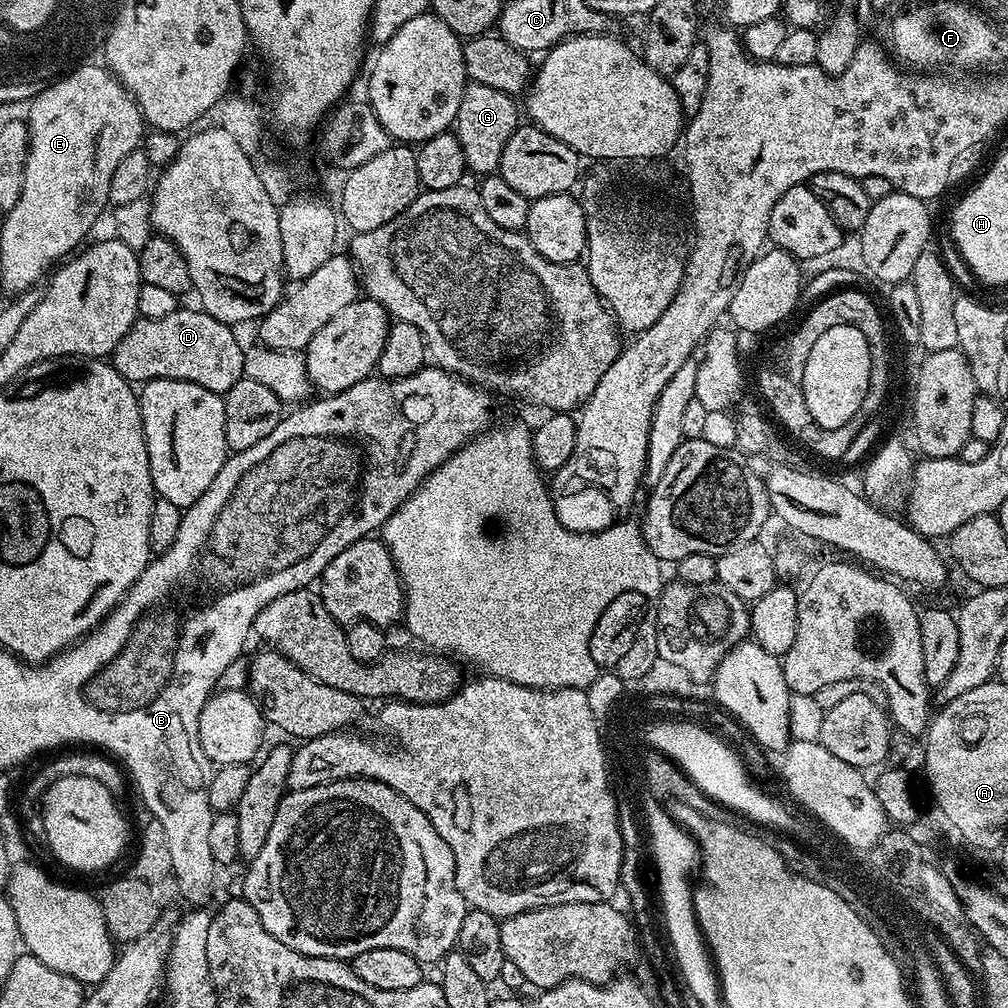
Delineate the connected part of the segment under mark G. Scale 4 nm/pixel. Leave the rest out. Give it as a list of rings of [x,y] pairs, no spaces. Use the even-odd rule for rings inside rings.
[[[471,82],[464,85],[454,131],[462,146],[464,163],[469,173],[492,174],[499,169],[506,142],[510,142],[510,134],[514,134],[522,120],[522,116],[516,113],[516,103],[513,97],[502,94],[502,90]]]

